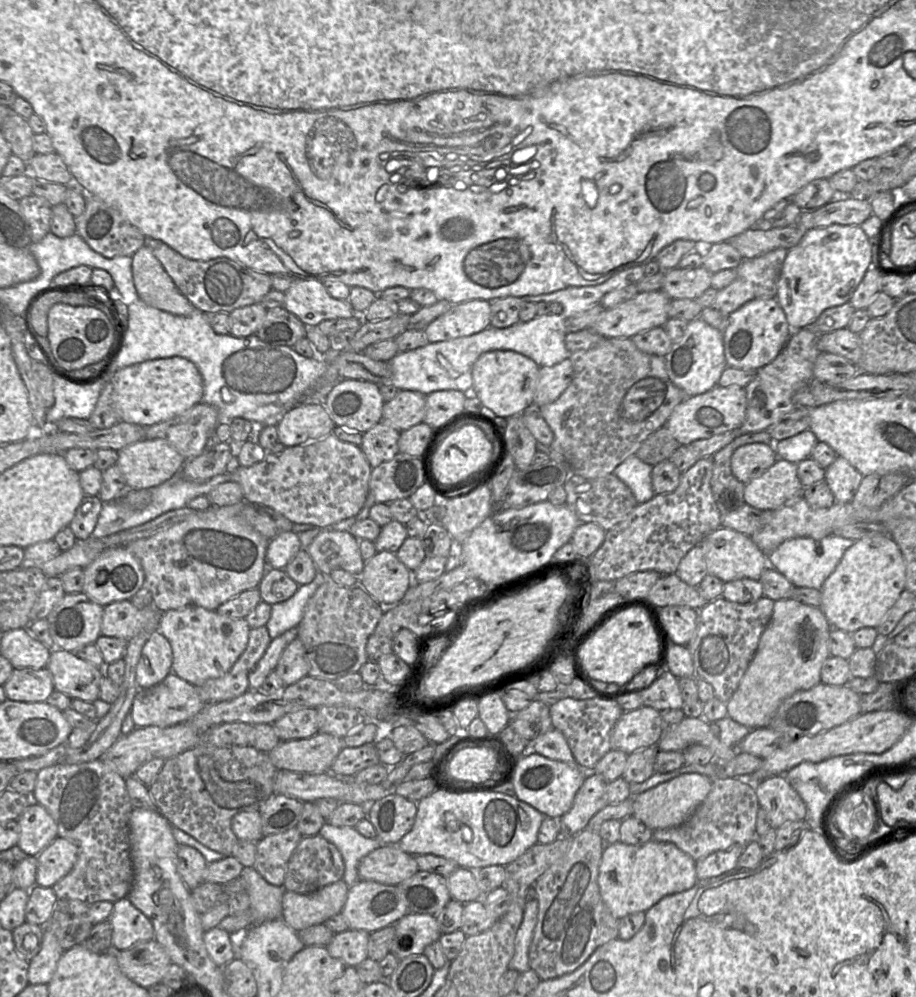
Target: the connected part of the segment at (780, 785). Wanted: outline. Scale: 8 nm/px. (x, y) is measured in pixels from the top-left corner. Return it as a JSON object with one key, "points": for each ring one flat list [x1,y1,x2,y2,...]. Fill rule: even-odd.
{"points":[[784,775,768,777,755,784,759,806,770,820,771,828,804,820,806,806]]}

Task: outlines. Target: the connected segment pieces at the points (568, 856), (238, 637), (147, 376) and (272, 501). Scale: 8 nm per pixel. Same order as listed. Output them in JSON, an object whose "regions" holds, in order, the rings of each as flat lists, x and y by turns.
{"regions":[[[588,829,582,830,581,832,571,837,571,845,568,851,565,853,565,855,561,859,556,861,552,866,550,866,533,883,532,887,534,887,534,889,537,892,538,918,534,929,533,938,529,947,529,964,530,968,536,972,536,974,539,976,541,980,554,979,574,971,579,966,581,966,598,947,608,943,611,940,618,938,619,919,615,918,611,914,607,906,605,905,600,895,600,890,598,885,599,866,602,858,602,853,606,845,609,844,606,844,606,842,604,842,604,840,599,835,599,831,592,831]],[[199,606,166,611,158,626,172,647,172,672,194,686,225,675,245,651,250,630,245,618,226,617]],[[173,356,147,360,117,371,111,376,113,402,122,421,150,426,171,420,202,403,204,383,196,365]],[[329,434,328,436,311,441,309,443,300,444,296,446,286,447,285,450,279,456,269,456,267,455,265,459,258,462,250,467,240,466,235,472,231,474,231,480,240,484,244,494,244,500,250,504,257,506,264,506,275,510,276,512,282,514,287,519,295,524,312,524,320,528,330,528,334,524,354,517,360,513,365,503,368,501,368,489,369,480,371,475,372,467,368,463,364,453,362,452,360,446,356,446,351,443,343,442,339,440,334,434]]]}

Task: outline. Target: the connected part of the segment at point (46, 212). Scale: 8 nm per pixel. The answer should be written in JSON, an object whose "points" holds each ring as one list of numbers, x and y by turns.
{"points":[[34,194,19,201,23,214,30,226,32,243,36,243,51,232,53,205,45,198]]}

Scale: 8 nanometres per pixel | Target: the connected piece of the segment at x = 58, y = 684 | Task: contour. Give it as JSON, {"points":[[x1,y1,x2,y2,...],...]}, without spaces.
{"points":[[51,649,47,669,52,674,54,690,91,703,99,698,103,670,74,653]]}

